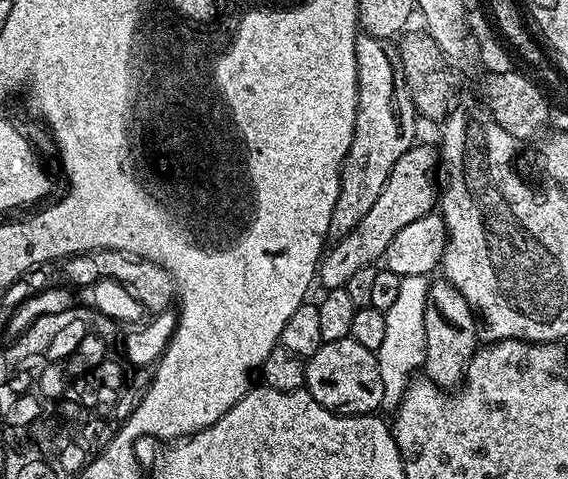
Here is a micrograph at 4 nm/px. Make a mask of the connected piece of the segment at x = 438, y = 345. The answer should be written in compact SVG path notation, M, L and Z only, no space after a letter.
M431 280L424 311L425 376L444 390L453 391L459 388L466 380L466 368L472 355L480 348L478 333L480 337L479 322L464 295L460 295L460 291L456 291L454 284L448 280Z

